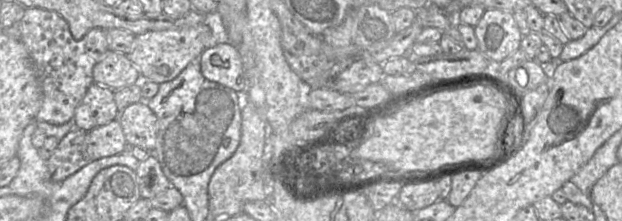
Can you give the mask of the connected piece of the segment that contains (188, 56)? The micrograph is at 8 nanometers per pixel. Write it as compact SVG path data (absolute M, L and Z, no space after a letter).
M200 24L175 30L150 31L135 35L131 51L127 56L137 67L143 80L161 84L176 78L192 60L201 54L204 48L213 47L216 44L209 27Z

